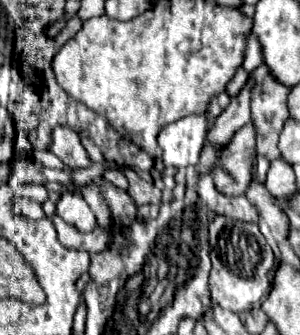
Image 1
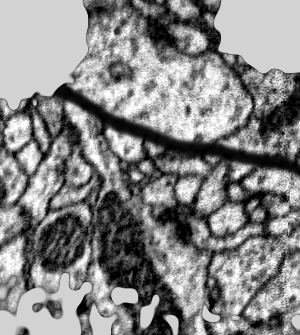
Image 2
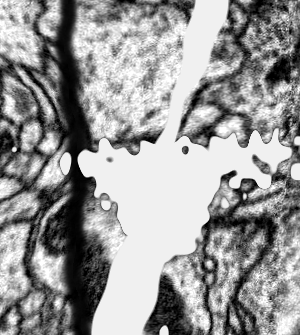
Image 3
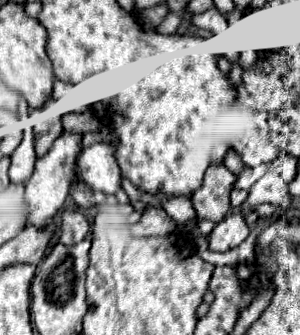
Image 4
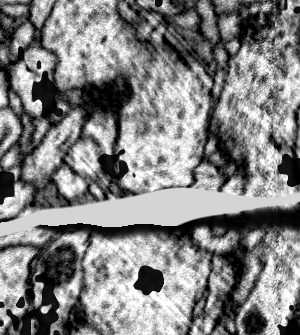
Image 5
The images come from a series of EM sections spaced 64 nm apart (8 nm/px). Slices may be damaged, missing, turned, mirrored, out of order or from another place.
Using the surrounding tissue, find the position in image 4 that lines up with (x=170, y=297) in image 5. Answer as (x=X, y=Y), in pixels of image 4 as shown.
(x=167, y=304)

